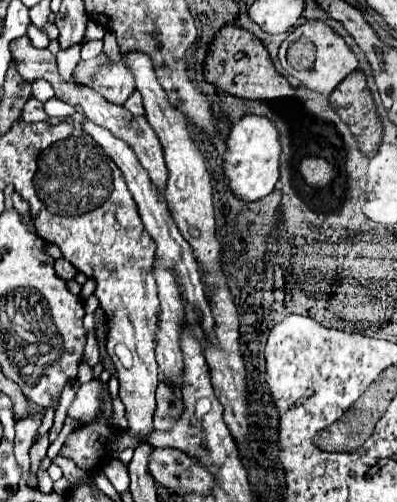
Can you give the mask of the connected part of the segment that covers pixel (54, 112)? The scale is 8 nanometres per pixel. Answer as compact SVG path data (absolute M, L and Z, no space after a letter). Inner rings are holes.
M57 98L47 100L43 108L45 108L45 112L47 112L49 117L61 116L61 112L70 112L70 116L76 113L75 107L65 102L61 102L61 100L57 100Z

